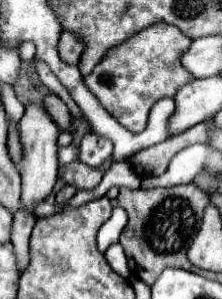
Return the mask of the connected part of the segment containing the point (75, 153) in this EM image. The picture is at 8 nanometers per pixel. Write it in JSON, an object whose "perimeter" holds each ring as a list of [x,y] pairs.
{"perimeter":[[[69,144],[59,150],[59,166],[71,164],[75,160],[79,160],[79,146],[77,144]]]}

